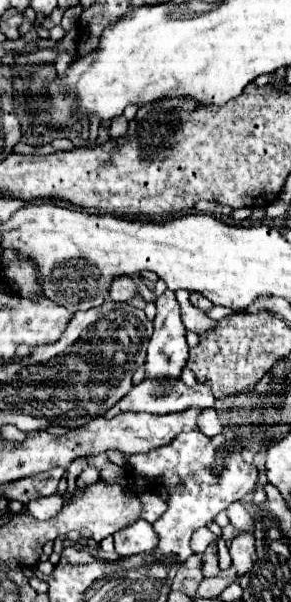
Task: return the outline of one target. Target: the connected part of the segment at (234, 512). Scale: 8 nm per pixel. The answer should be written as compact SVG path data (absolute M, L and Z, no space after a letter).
M231 503L231 507L227 509L227 517L235 529L245 529L245 527L251 529L253 527L253 519L249 517L249 513L245 511L245 507L241 503Z

